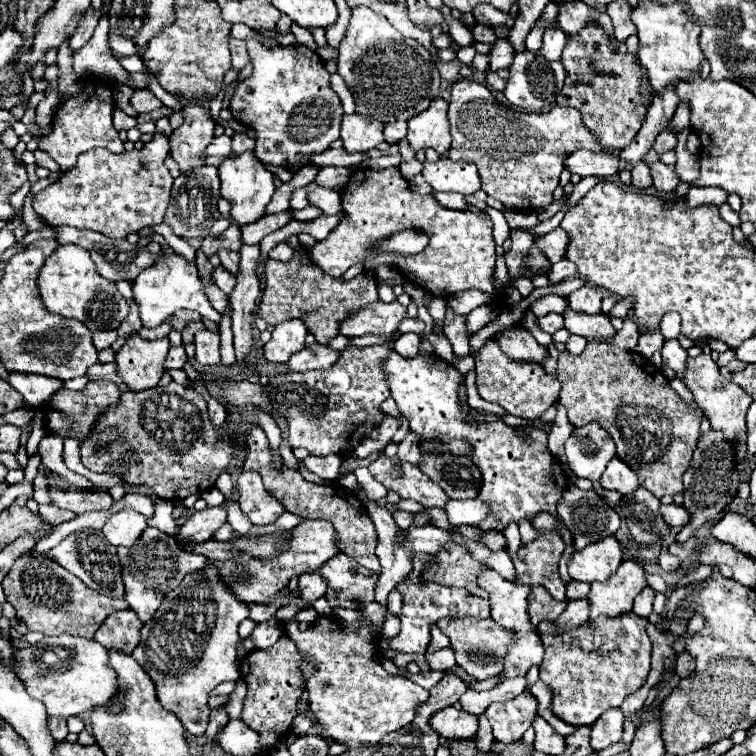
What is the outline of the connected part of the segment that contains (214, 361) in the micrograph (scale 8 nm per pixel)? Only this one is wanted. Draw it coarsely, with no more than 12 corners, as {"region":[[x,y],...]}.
{"region":[[202,329],[194,337],[196,361],[220,365],[220,335]]}

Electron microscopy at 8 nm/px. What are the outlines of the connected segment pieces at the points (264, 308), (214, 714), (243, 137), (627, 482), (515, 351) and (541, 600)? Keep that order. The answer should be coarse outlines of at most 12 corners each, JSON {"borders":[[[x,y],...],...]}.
{"borders":[[[300,257],[266,261],[258,315],[302,319],[318,345],[378,299],[372,271],[336,279]],[[224,707],[210,711],[210,723],[206,729],[208,737],[228,723],[228,713]],[[246,133],[232,137],[232,151],[240,155],[244,151],[254,151],[254,139]],[[614,457],[600,485],[622,495],[638,489],[638,477]],[[510,329],[500,347],[516,361],[544,363],[548,349],[526,329]],[[532,587],[528,617],[536,629],[556,621],[568,601],[552,601],[544,587]]]}

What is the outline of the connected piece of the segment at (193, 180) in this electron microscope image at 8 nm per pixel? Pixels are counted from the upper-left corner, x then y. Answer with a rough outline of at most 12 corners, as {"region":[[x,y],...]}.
{"region":[[218,167],[192,169],[172,185],[164,223],[200,239],[220,217]]}

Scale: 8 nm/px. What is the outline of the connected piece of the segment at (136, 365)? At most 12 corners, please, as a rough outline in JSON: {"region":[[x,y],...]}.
{"region":[[132,333],[116,353],[116,373],[130,391],[158,385],[168,337]]}

